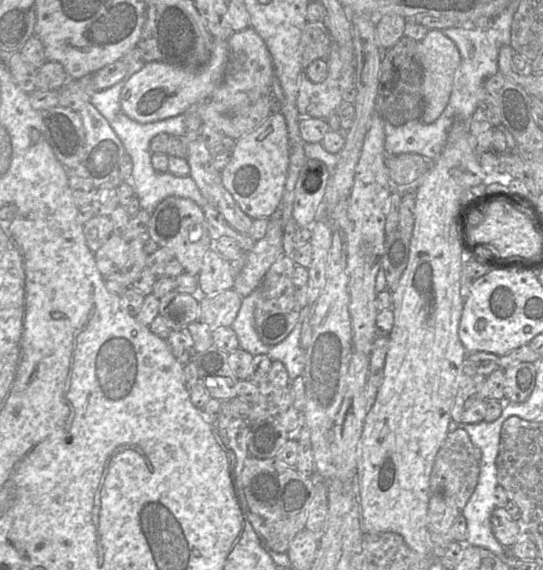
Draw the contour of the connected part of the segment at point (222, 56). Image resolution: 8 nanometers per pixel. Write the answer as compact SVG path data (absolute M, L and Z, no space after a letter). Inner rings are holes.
M213 39L208 61L201 67L182 68L160 61L147 62L133 74L121 92L121 108L139 123L164 120L184 114L193 104L208 101L222 82L228 53L227 41Z

